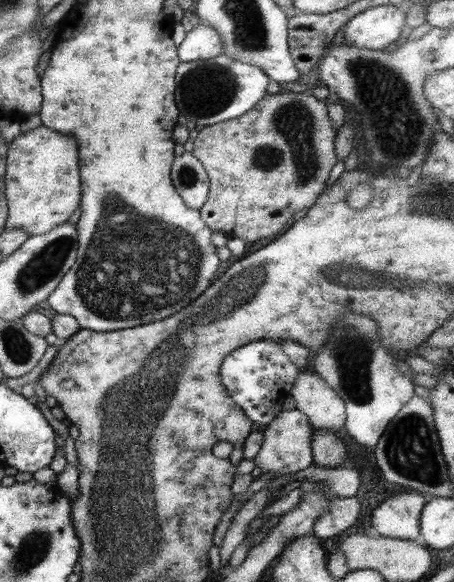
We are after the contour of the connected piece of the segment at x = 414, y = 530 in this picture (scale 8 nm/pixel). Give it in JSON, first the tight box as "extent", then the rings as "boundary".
{"extent":[370,493,425,541],"boundary":[[[400,493],[377,503],[370,522],[383,538],[420,541],[420,524],[425,498],[418,493]]]}

